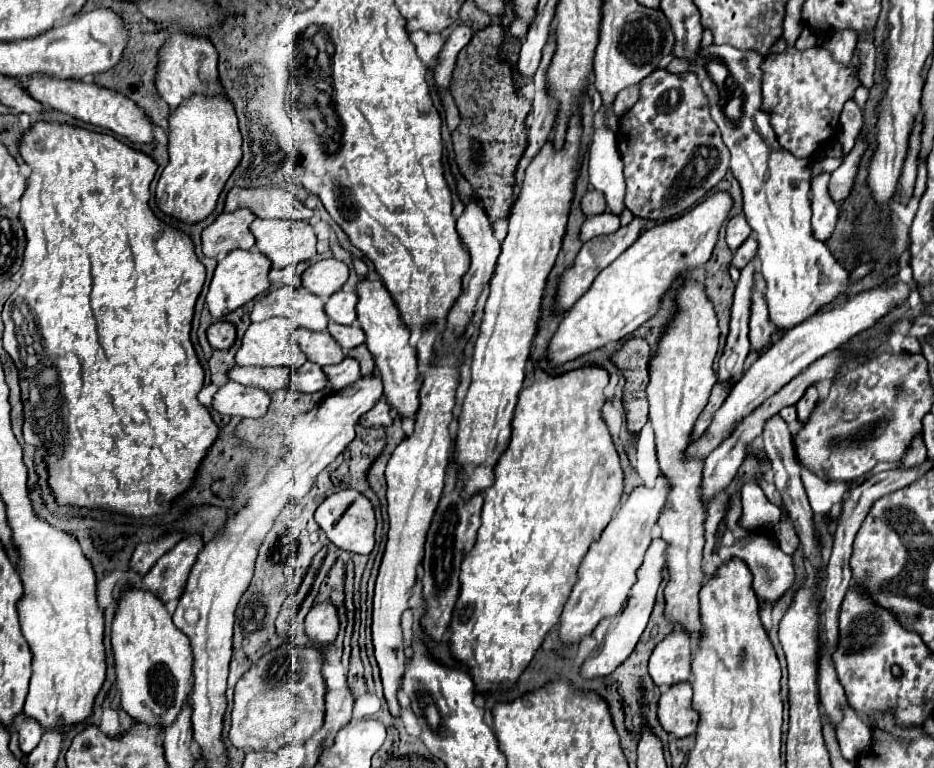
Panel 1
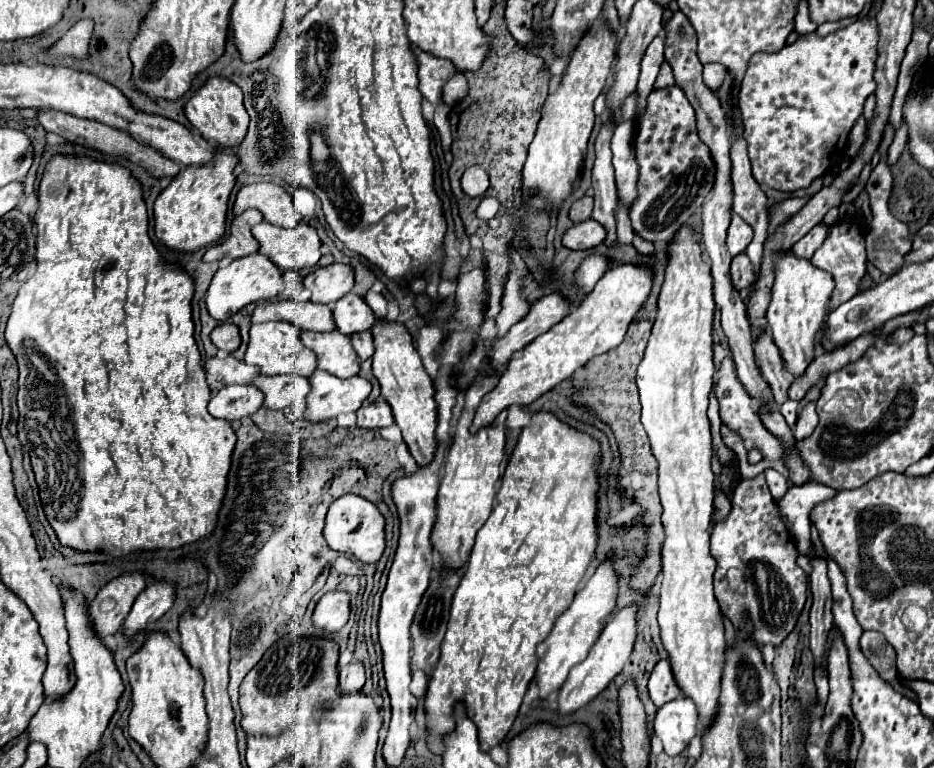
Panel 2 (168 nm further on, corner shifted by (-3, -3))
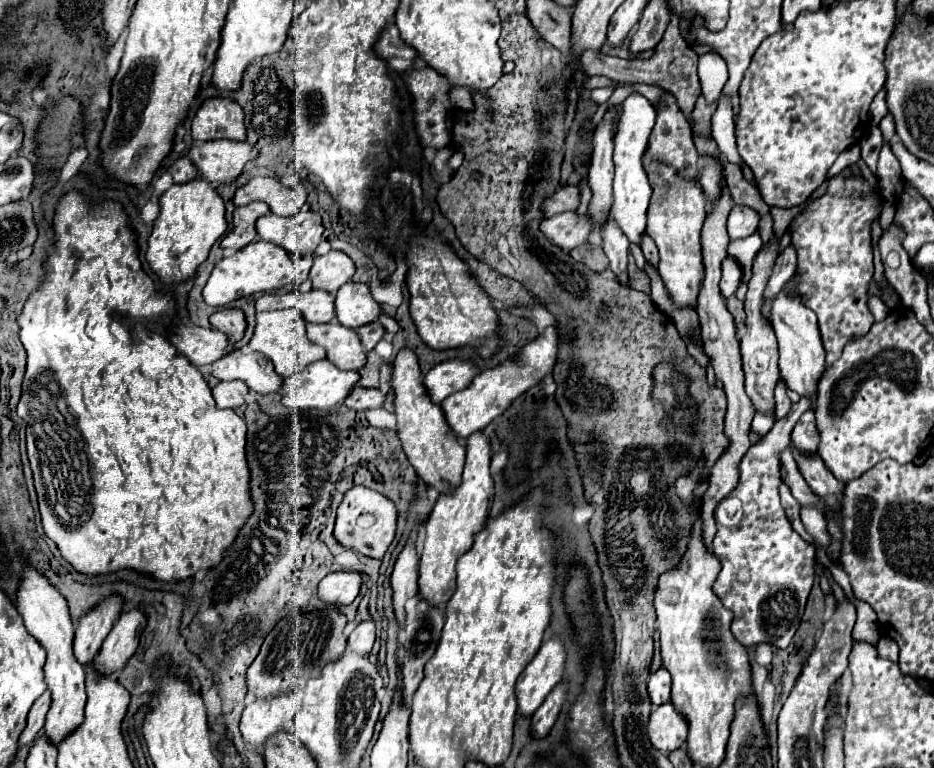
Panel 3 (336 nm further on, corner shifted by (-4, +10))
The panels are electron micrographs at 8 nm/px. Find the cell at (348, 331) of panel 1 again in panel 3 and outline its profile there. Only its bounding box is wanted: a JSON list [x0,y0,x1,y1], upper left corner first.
[358,322,386,352]

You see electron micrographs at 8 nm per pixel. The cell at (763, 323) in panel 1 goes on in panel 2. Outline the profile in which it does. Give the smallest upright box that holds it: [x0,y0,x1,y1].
[755,331,793,403]

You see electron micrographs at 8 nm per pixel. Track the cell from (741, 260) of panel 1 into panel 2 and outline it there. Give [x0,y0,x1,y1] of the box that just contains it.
[731,253,753,289]

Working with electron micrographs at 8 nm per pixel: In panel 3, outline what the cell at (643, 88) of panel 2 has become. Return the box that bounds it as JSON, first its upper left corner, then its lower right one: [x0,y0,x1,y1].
[612,92,656,244]

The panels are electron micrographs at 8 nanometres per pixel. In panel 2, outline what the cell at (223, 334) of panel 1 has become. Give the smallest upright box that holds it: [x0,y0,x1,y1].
[211,321,241,353]

